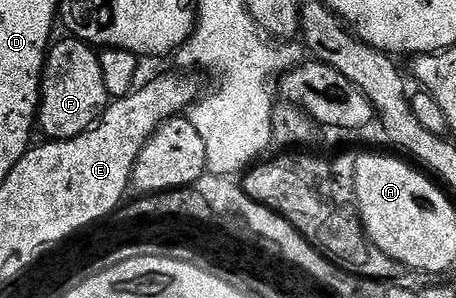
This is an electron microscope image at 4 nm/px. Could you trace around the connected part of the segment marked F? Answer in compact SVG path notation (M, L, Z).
M75 38L67 39L57 39L49 47L48 58L44 61L44 78L40 82L38 128L48 135L45 137L49 141L72 140L87 132L110 103L106 82L100 73L97 49Z

